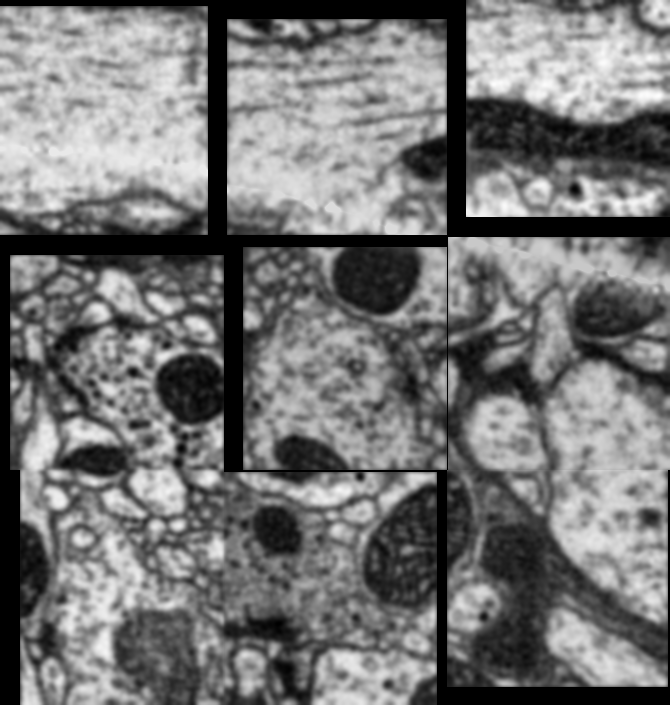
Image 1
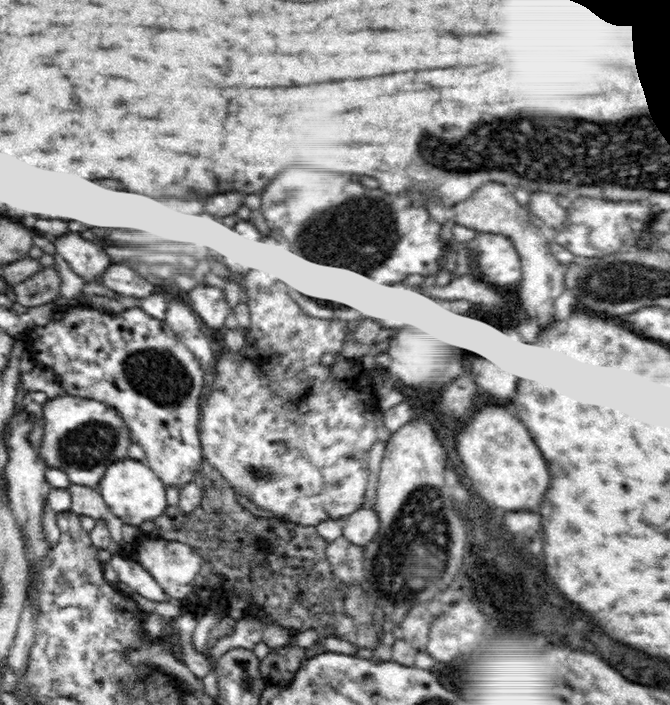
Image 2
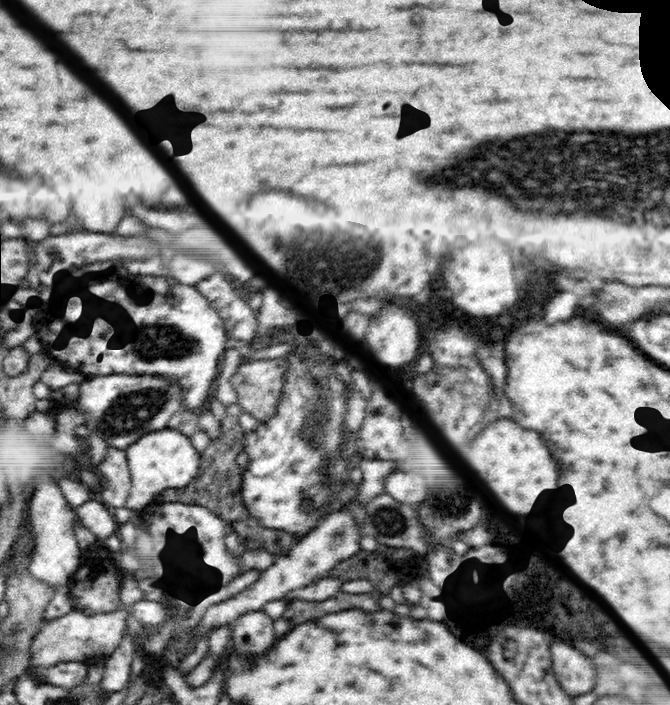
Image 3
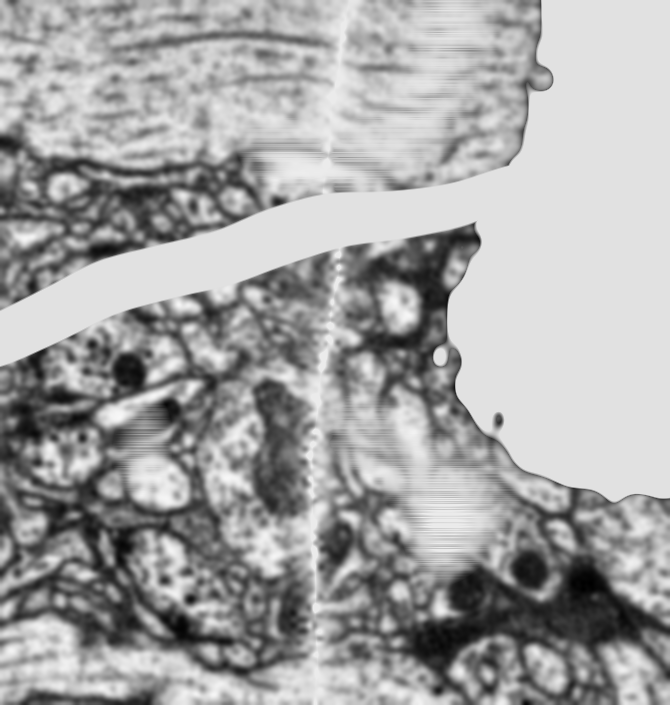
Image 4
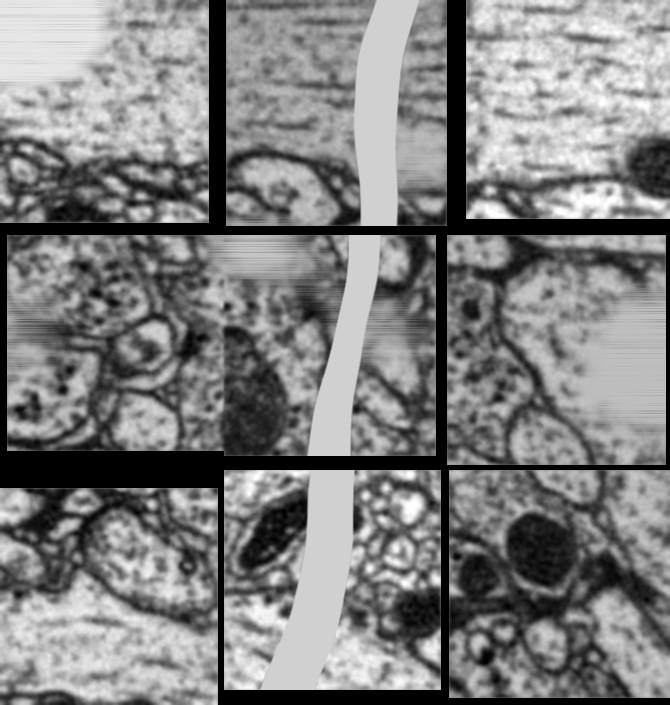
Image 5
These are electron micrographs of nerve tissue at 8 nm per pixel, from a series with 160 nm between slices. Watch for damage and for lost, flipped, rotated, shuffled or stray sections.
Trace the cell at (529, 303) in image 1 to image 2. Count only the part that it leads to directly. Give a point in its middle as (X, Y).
(501, 264)

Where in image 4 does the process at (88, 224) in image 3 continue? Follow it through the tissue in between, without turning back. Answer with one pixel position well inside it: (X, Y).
(61, 186)

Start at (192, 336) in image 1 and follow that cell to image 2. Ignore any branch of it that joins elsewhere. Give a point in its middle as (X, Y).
(189, 328)

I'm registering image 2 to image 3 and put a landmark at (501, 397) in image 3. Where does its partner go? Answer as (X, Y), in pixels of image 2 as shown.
(504, 395)

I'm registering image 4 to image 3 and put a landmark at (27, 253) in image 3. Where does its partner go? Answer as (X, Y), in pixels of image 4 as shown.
(1, 240)

